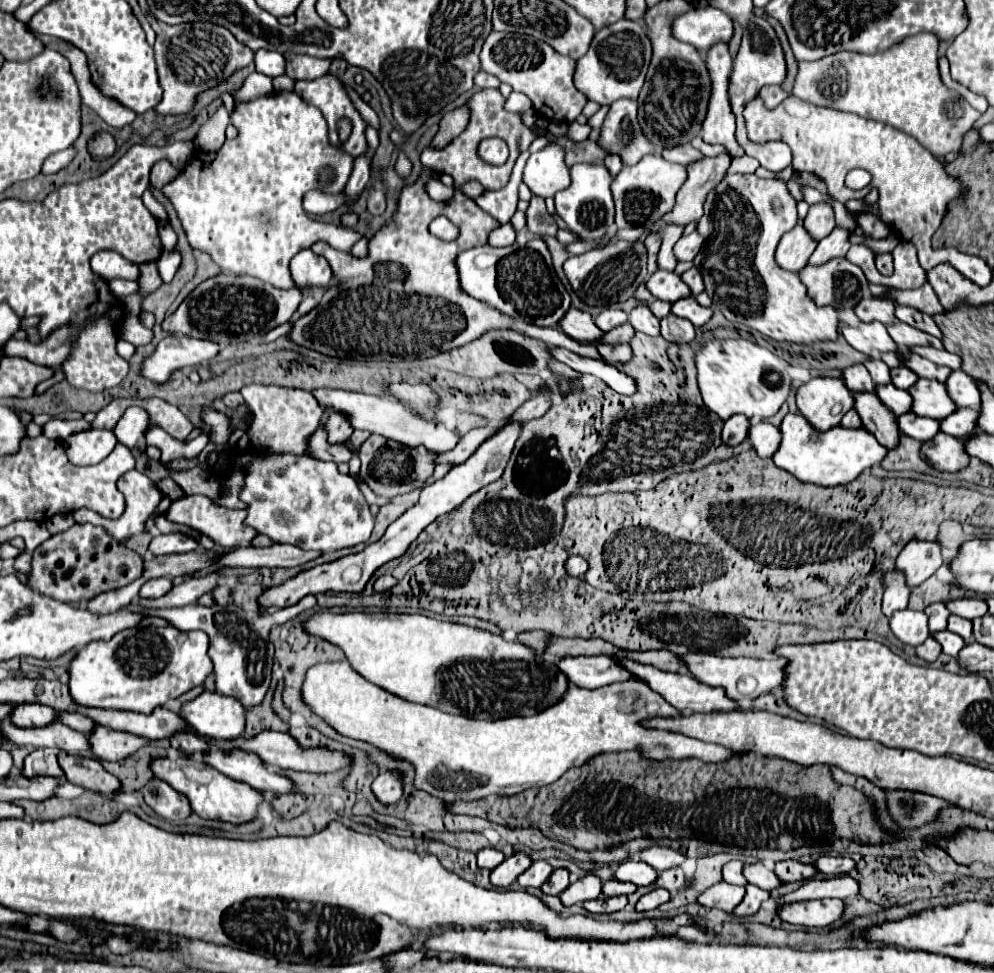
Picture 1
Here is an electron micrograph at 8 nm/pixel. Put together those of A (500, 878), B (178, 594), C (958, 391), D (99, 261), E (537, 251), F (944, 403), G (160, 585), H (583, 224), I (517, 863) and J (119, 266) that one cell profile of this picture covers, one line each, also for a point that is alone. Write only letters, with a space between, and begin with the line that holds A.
A I
B
C
D J
E
F
G
H

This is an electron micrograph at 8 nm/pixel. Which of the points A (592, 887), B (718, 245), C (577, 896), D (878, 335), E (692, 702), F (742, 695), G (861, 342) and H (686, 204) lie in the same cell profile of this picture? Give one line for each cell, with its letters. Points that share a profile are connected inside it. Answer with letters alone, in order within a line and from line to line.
A C
B
D G
E
F
H

